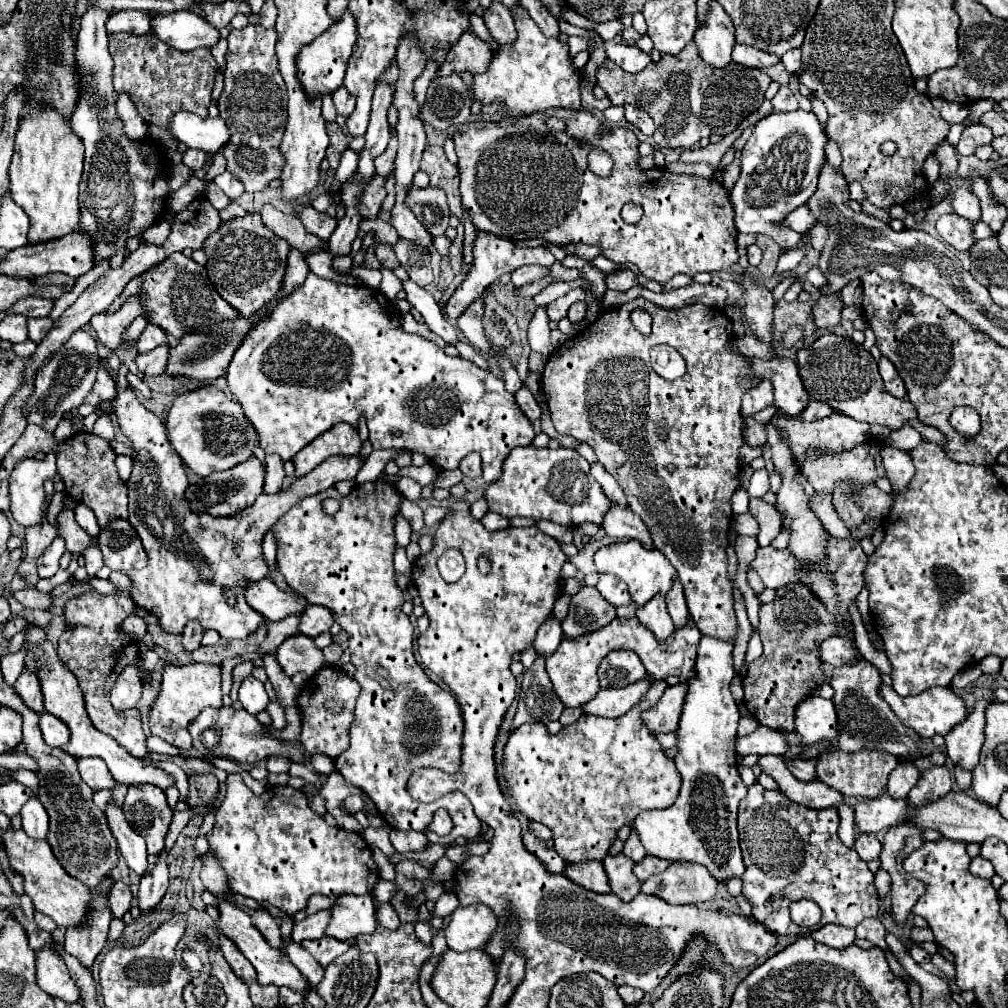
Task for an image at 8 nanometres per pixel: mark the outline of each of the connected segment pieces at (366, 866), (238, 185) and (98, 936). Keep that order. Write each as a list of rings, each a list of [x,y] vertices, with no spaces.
[[[229,775],[227,795],[219,807],[213,807],[215,827],[207,833],[209,851],[219,859],[227,873],[229,891],[241,893],[255,899],[257,903],[269,903],[287,915],[295,915],[305,909],[311,895],[331,895],[331,893],[351,893],[367,895],[373,891],[379,871],[371,857],[371,849],[363,837],[355,831],[345,831],[341,827],[329,827],[325,819],[311,811],[307,795],[289,785],[267,787],[263,795],[253,795],[253,791],[243,783],[241,775]]]
[[[225,171],[225,173],[221,173],[219,177],[215,177],[213,179],[213,183],[231,199],[231,201],[235,201],[237,197],[241,197],[243,195],[243,191],[245,191],[245,187],[243,187],[243,183],[235,177],[235,175],[231,175],[229,171]]]
[[[107,877],[97,891],[93,893],[89,901],[89,911],[87,919],[77,925],[69,925],[65,931],[65,951],[69,955],[75,955],[85,967],[91,967],[95,957],[101,953],[101,949],[107,945],[107,929],[109,929],[109,919],[113,919],[109,911],[109,891],[113,887],[113,879]]]

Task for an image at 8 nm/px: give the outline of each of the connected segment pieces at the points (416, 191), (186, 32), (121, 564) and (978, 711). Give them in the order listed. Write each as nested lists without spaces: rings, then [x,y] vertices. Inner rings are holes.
[[[413,187],[407,195],[407,203],[411,207],[411,211],[417,215],[417,219],[423,223],[423,227],[433,235],[443,235],[447,231],[449,225],[449,205],[447,205],[447,197],[445,191],[439,187]],[[425,209],[431,209],[433,221],[429,221],[425,217]]]
[[[175,11],[169,15],[153,15],[153,33],[179,51],[193,51],[199,47],[211,49],[219,41],[219,31],[191,11]]]
[[[125,519],[109,521],[99,535],[99,547],[103,551],[105,565],[113,571],[143,569],[147,565],[147,553],[141,545],[141,539]]]
[[[981,699],[975,703],[975,707],[967,713],[965,721],[953,727],[945,735],[945,747],[947,755],[953,765],[961,765],[969,771],[975,769],[979,763],[979,751],[985,739],[985,707],[989,705],[989,699]]]

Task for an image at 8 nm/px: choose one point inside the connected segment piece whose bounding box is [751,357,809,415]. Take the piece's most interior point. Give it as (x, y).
(790, 396)

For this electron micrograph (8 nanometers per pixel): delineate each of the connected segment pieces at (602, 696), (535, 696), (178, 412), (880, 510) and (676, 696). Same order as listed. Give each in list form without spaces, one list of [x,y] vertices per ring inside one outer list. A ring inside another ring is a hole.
[[[651,677],[641,679],[639,683],[633,683],[625,689],[601,689],[589,703],[583,705],[583,711],[587,715],[599,715],[599,717],[621,717],[625,715],[641,695],[645,695],[645,689],[649,689]]]
[[[537,655],[531,669],[523,673],[523,681],[519,689],[519,707],[513,719],[513,727],[517,729],[523,723],[557,721],[563,709],[565,707],[555,695],[551,679],[545,671],[545,657]]]
[[[213,385],[177,395],[167,413],[165,429],[169,443],[181,455],[183,463],[201,477],[245,461],[253,455],[253,447],[257,447],[257,433],[249,419],[245,419],[241,405]]]
[[[841,481],[833,491],[833,507],[849,529],[861,525],[865,519],[881,521],[889,513],[889,503],[891,495],[883,493],[875,485],[863,485],[853,491],[847,481]]]
[[[677,683],[673,687],[667,687],[661,701],[655,707],[643,711],[643,715],[641,715],[643,723],[653,733],[677,731],[683,703],[685,703],[685,695],[687,695],[687,683]]]

